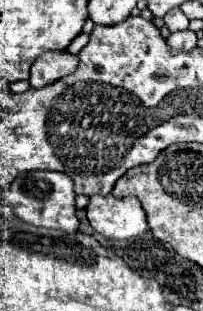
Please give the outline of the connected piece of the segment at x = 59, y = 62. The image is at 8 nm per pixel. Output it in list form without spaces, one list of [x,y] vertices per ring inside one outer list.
[[[47,50],[33,62],[29,84],[33,88],[47,86],[57,78],[75,72],[77,66],[79,66],[79,54],[71,54],[69,50]]]

